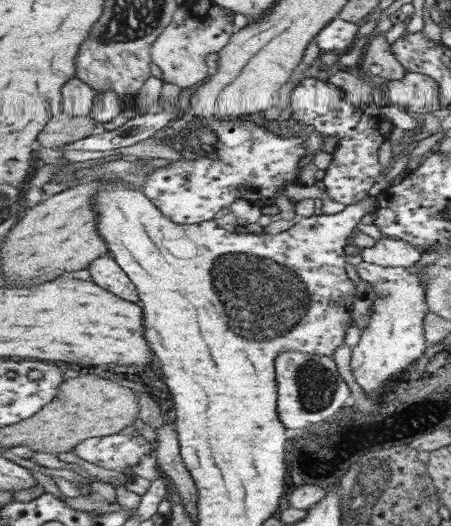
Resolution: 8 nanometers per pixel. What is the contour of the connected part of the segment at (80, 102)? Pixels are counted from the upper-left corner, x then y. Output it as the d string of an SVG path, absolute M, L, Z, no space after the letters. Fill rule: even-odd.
M77 76L63 88L63 111L68 116L91 116L98 91Z

